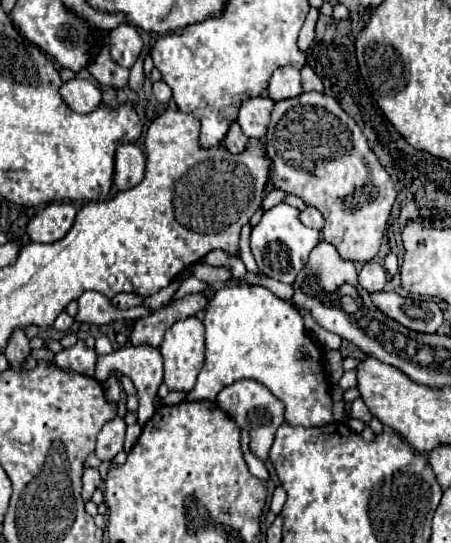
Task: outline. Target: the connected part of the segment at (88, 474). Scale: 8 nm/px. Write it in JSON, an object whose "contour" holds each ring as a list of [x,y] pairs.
{"contour":[[[85,468],[85,474],[83,474],[83,500],[91,500],[91,494],[99,488],[101,484],[101,478],[99,478],[99,472],[95,468]]]}

